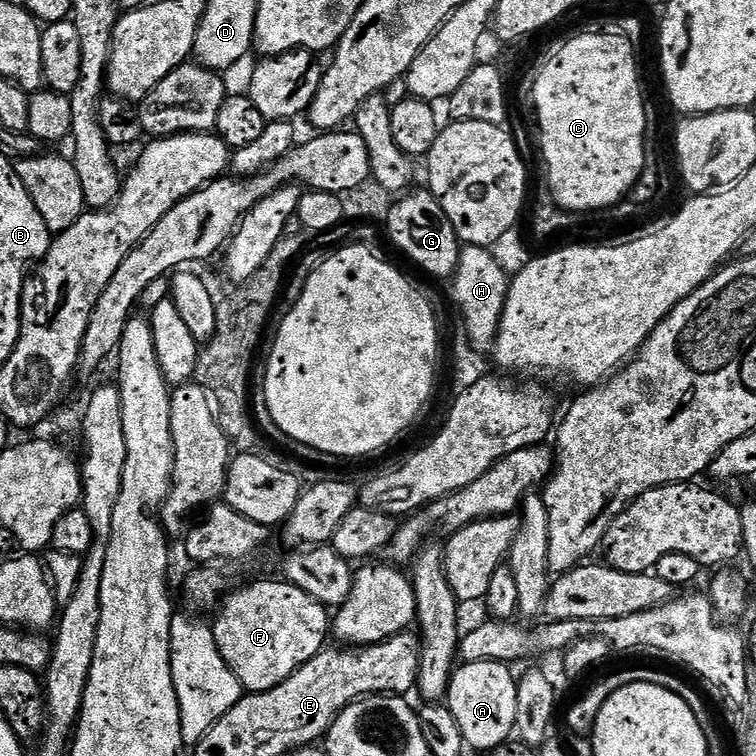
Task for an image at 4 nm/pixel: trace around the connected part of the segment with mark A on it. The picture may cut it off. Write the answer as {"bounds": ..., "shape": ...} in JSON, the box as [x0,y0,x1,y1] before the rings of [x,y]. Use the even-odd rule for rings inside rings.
{"bounds":[446,660,518,749],"shape":[[[493,660],[461,663],[453,671],[446,703],[454,718],[458,718],[458,730],[462,730],[462,738],[469,749],[499,748],[513,735],[516,726],[514,714],[518,710],[518,680],[515,675],[512,677],[512,671],[509,665]]]}

